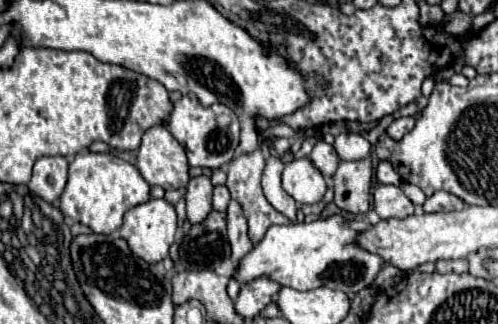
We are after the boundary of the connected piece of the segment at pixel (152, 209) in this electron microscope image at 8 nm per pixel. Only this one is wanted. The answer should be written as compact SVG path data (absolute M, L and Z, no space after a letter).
M164 198L162 200L148 200L144 204L138 204L138 206L134 206L132 210L128 210L124 214L124 224L120 228L120 234L128 242L130 250L136 256L144 258L146 262L156 264L156 262L160 262L168 256L168 248L174 242L174 236L176 236L176 210Z

